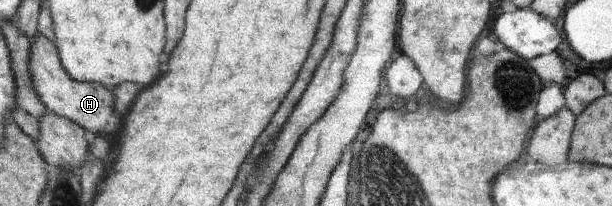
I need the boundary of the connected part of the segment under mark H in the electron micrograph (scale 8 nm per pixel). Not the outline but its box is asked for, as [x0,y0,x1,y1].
[27,35,121,137]

